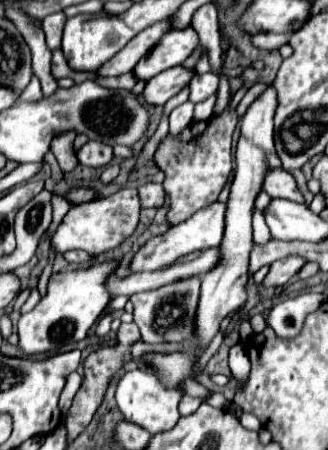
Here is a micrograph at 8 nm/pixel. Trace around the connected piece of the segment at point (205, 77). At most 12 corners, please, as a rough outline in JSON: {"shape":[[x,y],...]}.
{"shape":[[213,73],[197,75],[189,83],[189,101],[201,103],[217,91]]}

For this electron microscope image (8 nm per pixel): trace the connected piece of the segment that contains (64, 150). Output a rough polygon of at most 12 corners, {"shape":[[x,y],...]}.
{"shape":[[59,135],[51,151],[65,175],[79,163],[75,135]]}

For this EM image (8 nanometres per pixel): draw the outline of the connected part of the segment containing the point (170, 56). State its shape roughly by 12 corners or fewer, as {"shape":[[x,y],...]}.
{"shape":[[189,25],[163,35],[135,77],[149,81],[181,65],[199,47]]}

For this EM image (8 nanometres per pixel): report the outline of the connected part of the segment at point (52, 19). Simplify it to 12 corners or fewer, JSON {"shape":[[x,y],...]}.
{"shape":[[53,13],[43,19],[45,41],[51,49],[61,43],[67,17]]}

